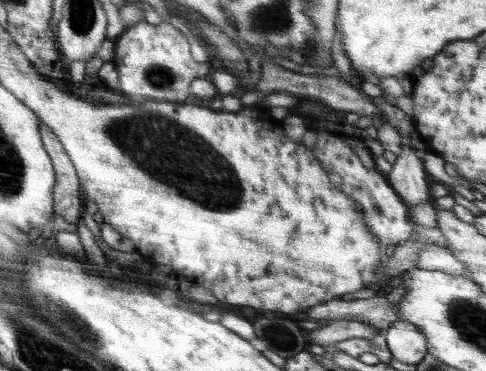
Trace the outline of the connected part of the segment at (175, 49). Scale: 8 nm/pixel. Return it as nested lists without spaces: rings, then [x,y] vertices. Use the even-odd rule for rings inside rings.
[[[142,20],[129,27],[112,42],[115,44],[115,56],[112,59],[119,78],[118,89],[132,101],[184,101],[188,97],[190,83],[198,77],[206,77],[208,71],[214,71],[212,62],[202,63],[190,57],[190,45],[180,33],[181,26],[176,23],[153,25]]]

